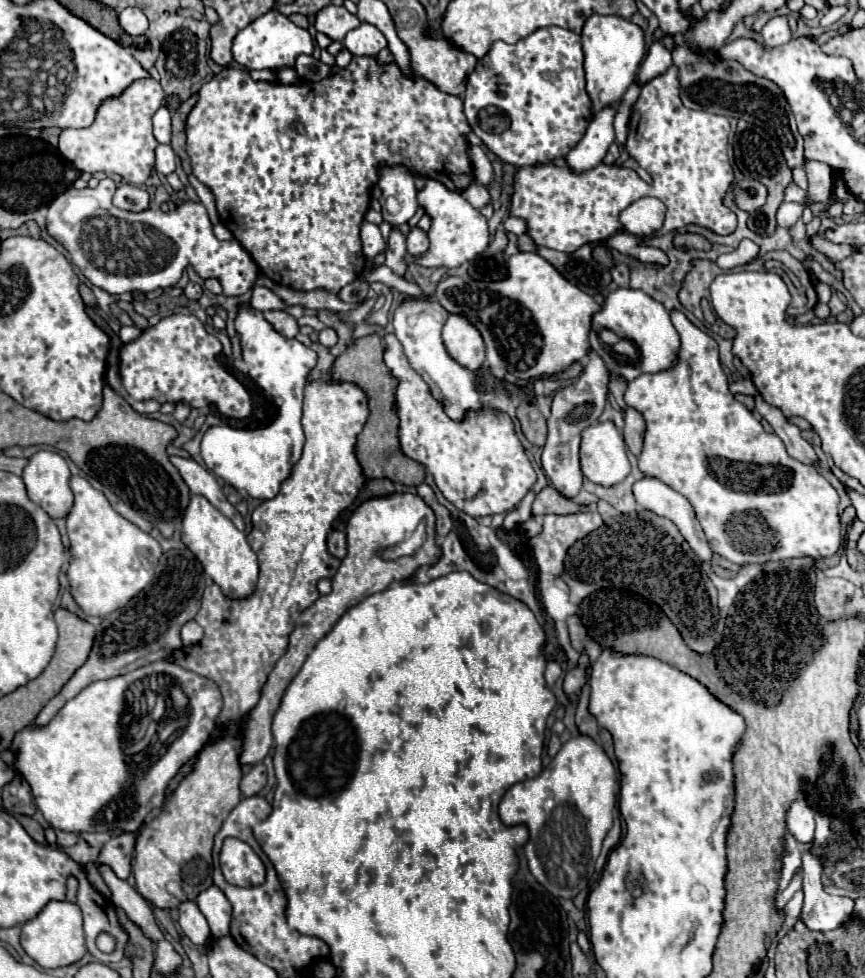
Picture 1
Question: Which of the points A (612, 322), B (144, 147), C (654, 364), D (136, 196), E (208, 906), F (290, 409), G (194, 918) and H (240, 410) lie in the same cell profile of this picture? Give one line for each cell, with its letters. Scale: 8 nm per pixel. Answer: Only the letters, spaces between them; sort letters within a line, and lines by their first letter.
A C
B
D
E
F
G
H

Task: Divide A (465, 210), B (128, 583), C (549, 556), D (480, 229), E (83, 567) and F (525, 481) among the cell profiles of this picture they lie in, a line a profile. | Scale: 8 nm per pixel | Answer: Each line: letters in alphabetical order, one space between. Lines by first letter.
A D
B E
C
F

